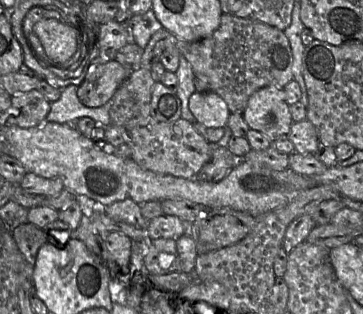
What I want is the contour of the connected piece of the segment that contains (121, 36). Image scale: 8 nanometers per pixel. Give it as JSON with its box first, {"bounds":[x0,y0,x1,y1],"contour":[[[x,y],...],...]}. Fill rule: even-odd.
{"bounds":[92,20,128,65],"contour":[[[115,20],[100,25],[98,29],[98,53],[92,61],[93,65],[115,60],[117,52],[128,44],[127,29]]]}

